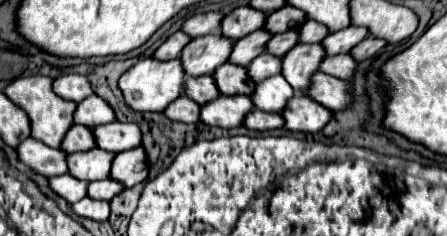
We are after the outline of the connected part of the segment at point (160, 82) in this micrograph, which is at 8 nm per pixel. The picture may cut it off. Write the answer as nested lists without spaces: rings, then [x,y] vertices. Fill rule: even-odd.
[[[144,59],[144,61],[136,63],[132,69],[126,71],[120,77],[118,85],[120,85],[122,93],[124,93],[126,103],[134,111],[164,111],[168,107],[168,103],[172,103],[174,99],[178,99],[184,93],[186,73],[182,69],[184,69],[184,65],[180,63],[180,59],[172,59],[172,61]]]

